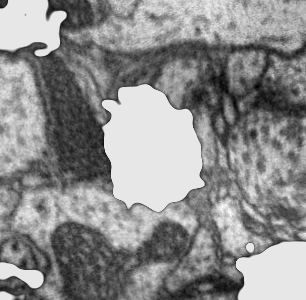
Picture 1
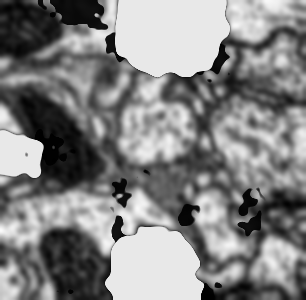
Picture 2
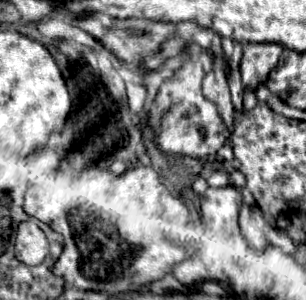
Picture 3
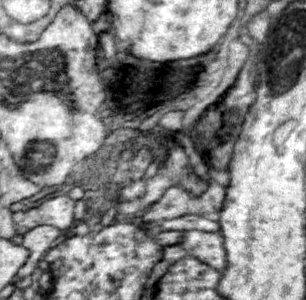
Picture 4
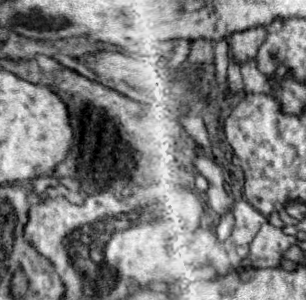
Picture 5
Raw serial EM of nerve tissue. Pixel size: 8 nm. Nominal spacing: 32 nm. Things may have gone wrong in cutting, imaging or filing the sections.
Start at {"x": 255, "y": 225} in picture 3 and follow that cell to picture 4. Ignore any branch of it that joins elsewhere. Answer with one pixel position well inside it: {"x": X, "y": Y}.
{"x": 38, "y": 240}

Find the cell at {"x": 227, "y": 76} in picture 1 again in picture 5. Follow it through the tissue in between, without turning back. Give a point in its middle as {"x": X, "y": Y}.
{"x": 244, "y": 46}

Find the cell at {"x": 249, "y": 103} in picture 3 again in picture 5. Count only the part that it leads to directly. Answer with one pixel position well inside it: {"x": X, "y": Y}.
{"x": 236, "y": 80}

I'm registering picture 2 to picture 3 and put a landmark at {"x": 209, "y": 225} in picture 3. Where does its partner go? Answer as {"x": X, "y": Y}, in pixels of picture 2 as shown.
{"x": 200, "y": 230}

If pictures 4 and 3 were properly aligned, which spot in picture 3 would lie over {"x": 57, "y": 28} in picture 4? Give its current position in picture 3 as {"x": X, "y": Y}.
{"x": 49, "y": 216}

